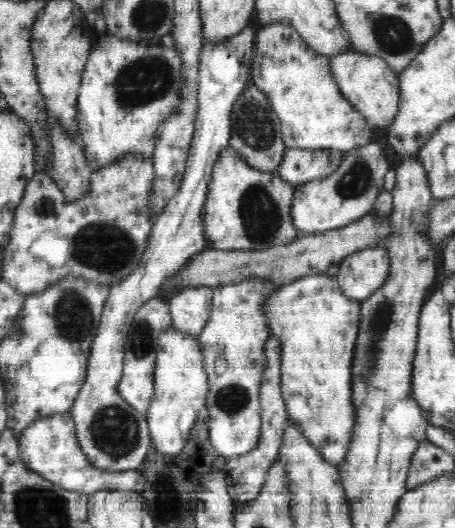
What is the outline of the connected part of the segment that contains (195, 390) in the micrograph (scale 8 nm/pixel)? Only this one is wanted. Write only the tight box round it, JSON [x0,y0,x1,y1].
[146,327,208,455]

